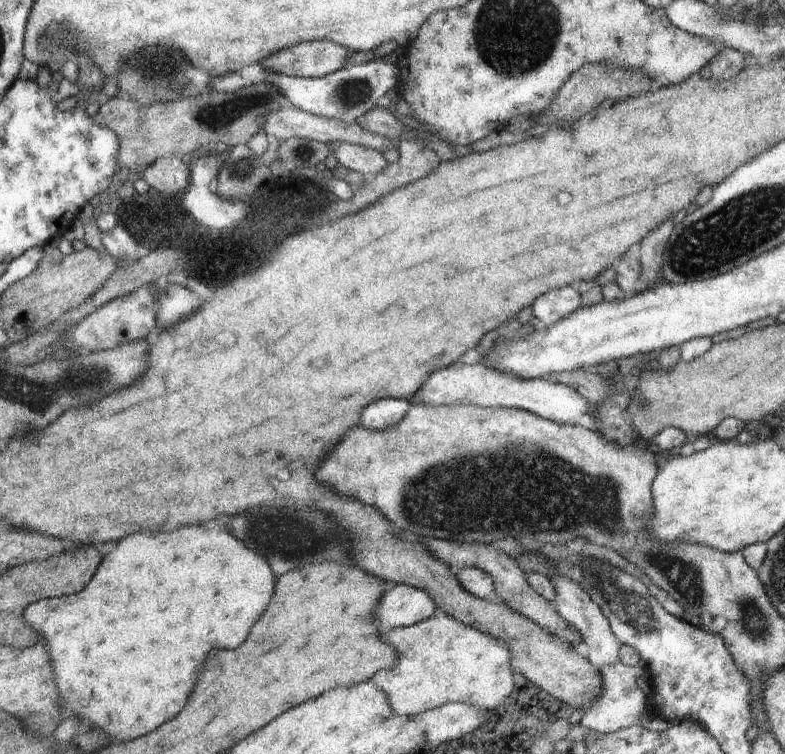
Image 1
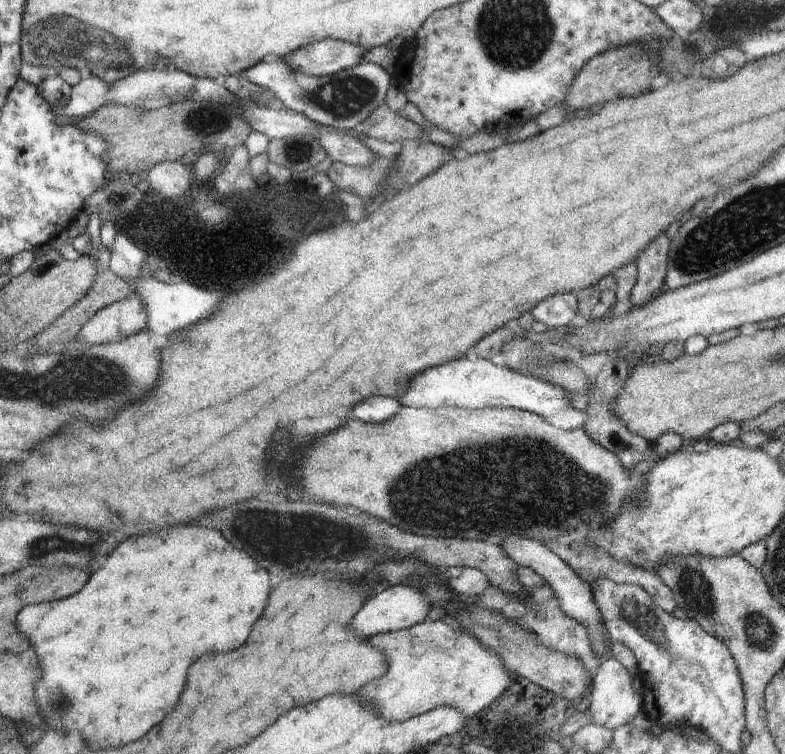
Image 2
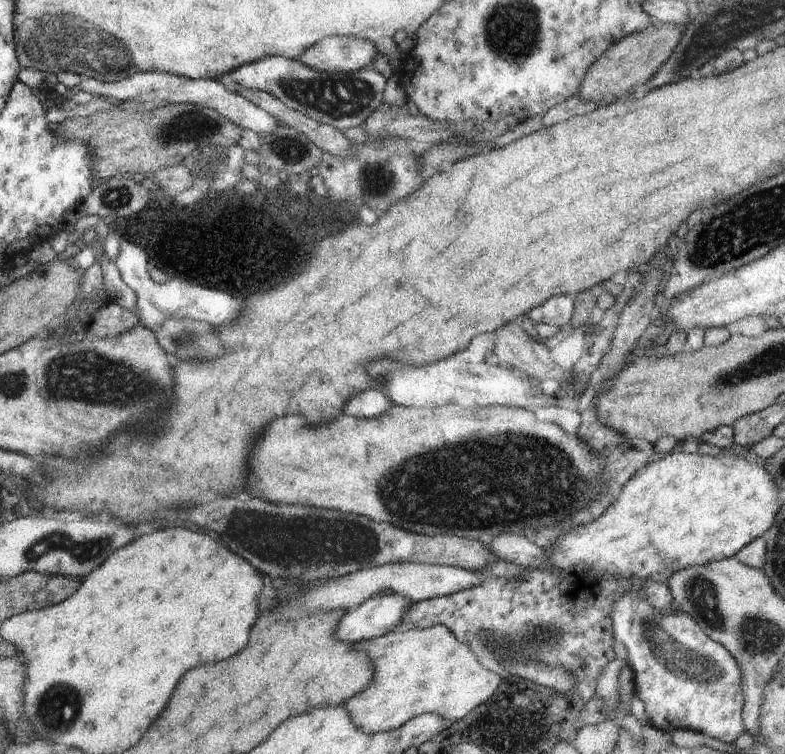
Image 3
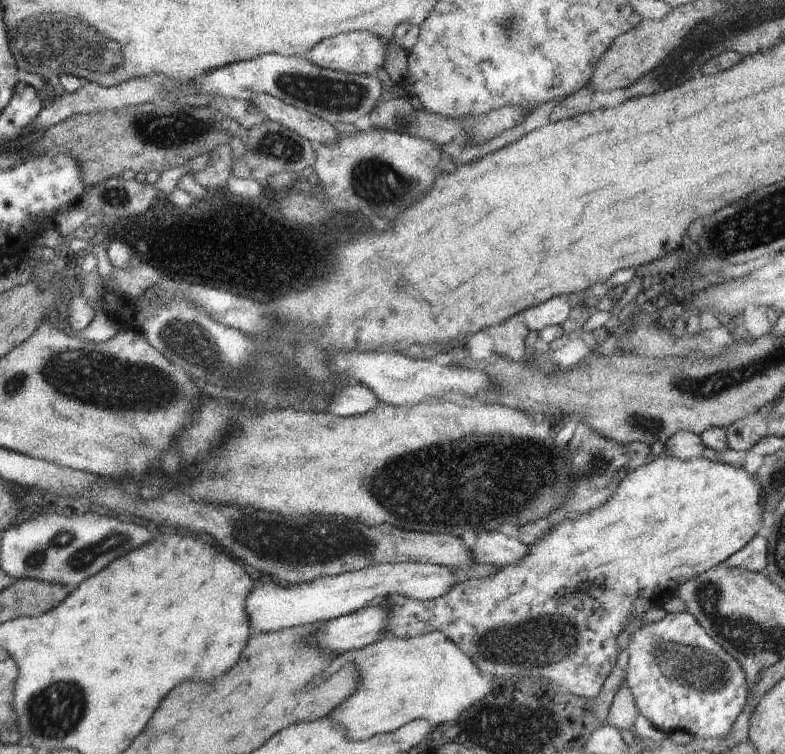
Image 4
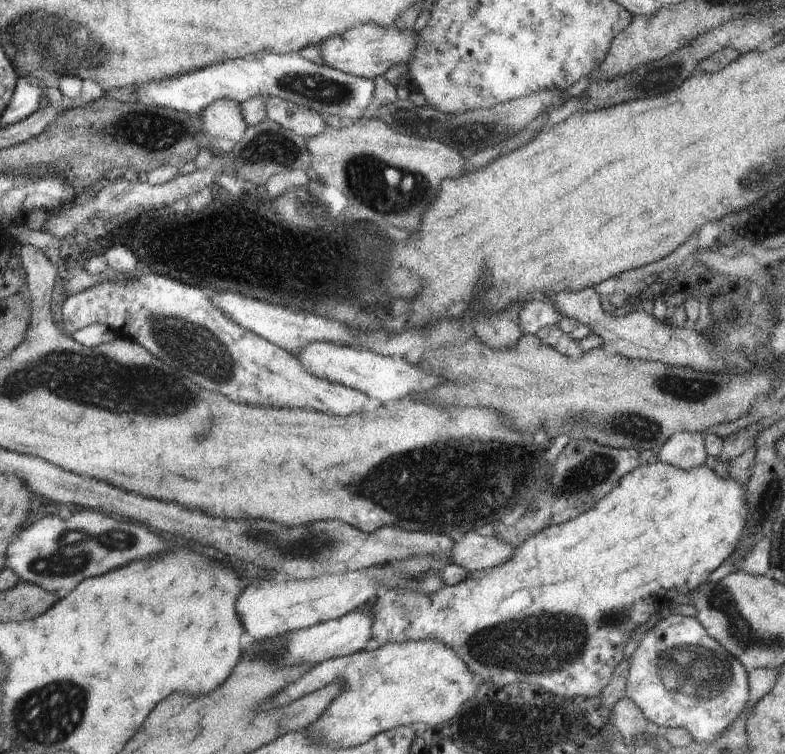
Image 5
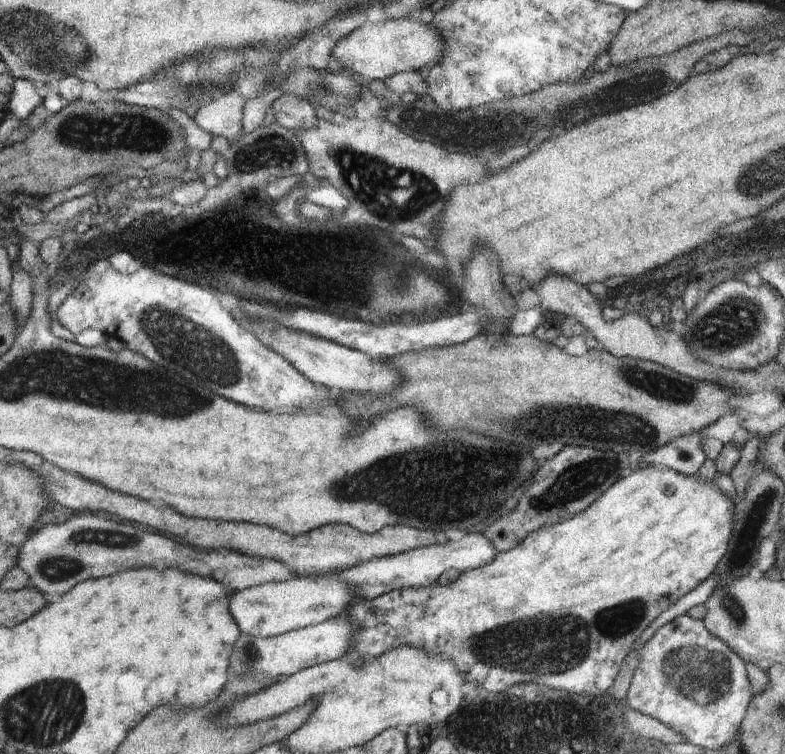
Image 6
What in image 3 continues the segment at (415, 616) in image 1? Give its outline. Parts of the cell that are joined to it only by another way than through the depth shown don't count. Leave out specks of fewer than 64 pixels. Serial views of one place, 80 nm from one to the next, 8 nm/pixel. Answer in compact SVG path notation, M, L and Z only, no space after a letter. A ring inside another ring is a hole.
M396 592L371 596L342 618L336 626L336 640L352 644L379 638L402 627L402 616L414 602Z

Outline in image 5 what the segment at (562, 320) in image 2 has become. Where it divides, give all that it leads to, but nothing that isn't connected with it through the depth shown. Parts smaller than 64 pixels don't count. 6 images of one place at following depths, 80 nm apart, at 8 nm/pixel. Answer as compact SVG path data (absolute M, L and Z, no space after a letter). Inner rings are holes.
M548 300L527 302L519 312L519 325L523 335L535 335L540 329L556 325L563 316Z

